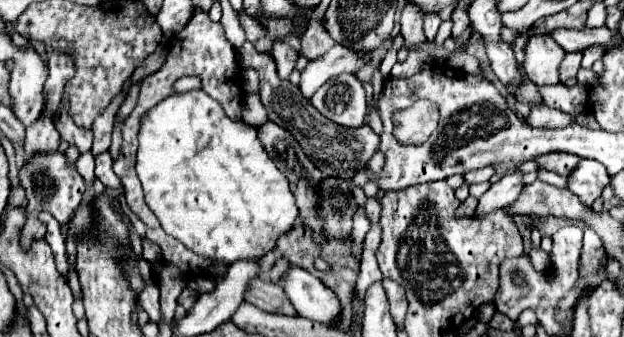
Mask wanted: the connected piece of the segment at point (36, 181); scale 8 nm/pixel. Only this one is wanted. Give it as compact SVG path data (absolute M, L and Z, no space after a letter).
M50 152L50 156L34 156L34 160L26 160L24 166L18 170L18 178L20 184L26 190L26 198L28 198L28 206L38 208L40 212L46 210L50 212L60 224L62 224L62 232L66 238L66 252L68 252L68 262L74 268L74 256L76 256L76 242L70 240L70 216L74 216L76 208L82 202L86 184L84 178L78 174L76 164L68 162L66 156L62 152Z

